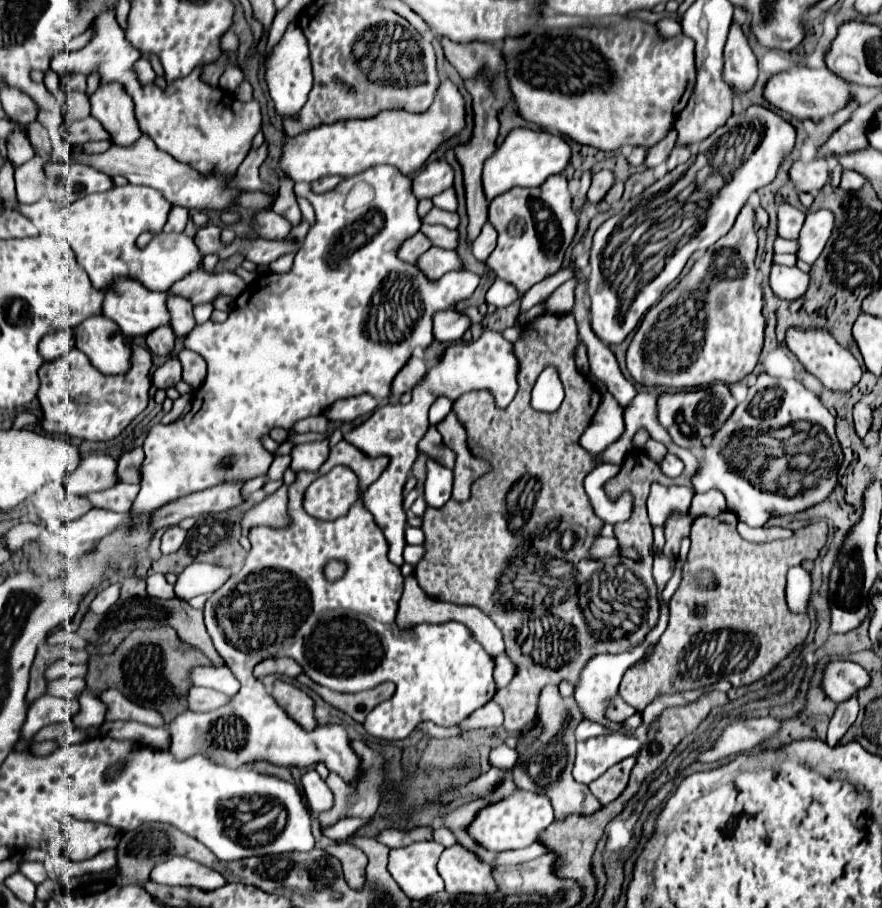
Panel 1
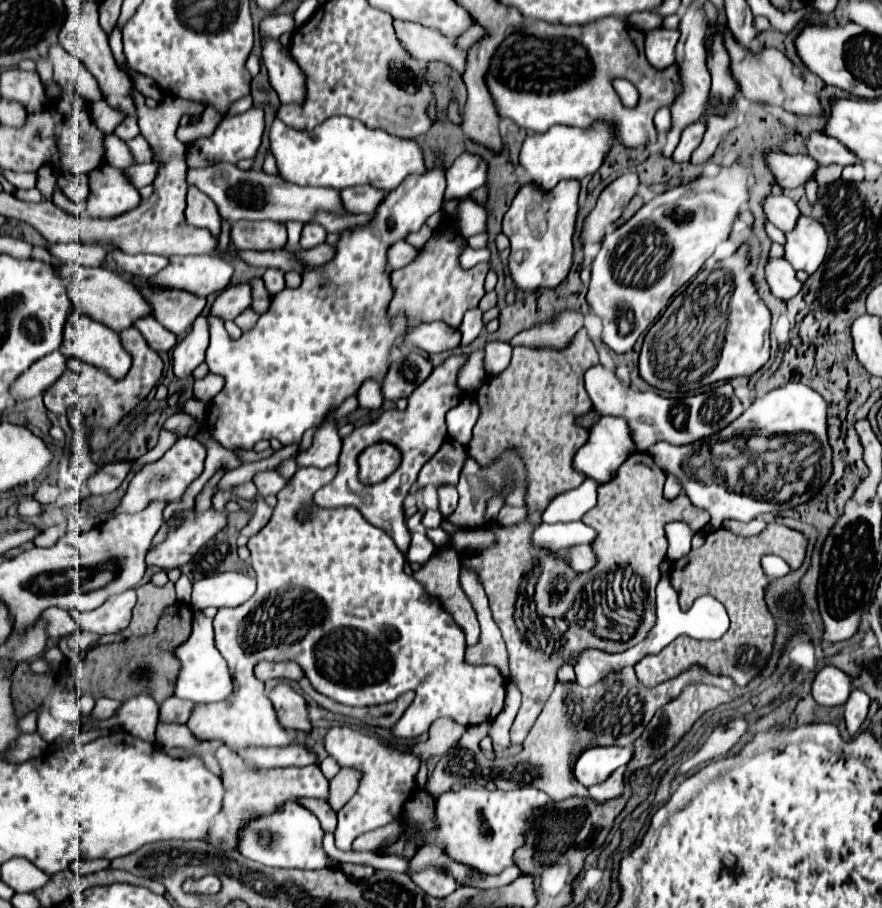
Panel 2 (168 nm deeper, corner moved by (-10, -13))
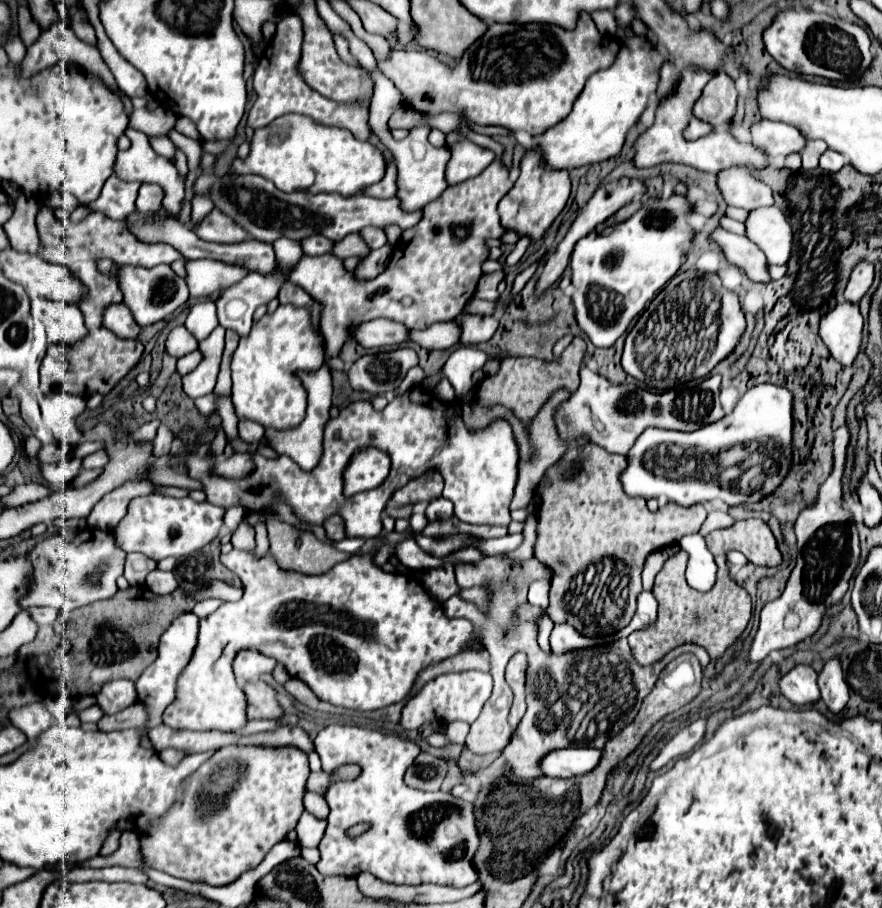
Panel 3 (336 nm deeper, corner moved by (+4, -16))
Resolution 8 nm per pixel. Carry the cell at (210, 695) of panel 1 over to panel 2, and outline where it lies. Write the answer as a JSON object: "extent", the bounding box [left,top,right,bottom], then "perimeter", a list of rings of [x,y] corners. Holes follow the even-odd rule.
{"extent":[160,697,196,723],"perimeter":[[[170,697],[164,701],[164,705],[160,709],[160,719],[168,721],[168,723],[186,723],[190,719],[190,713],[194,711],[194,707],[196,707],[196,703],[192,703],[192,701]]]}

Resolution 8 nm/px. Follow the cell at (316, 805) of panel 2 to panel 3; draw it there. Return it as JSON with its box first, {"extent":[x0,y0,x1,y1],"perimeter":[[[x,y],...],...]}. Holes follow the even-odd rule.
{"extent":[304,792,329,819],"perimeter":[[[306,792],[304,806],[306,806],[306,812],[310,812],[318,819],[326,819],[329,814],[329,807],[324,796],[320,796],[316,792]]]}

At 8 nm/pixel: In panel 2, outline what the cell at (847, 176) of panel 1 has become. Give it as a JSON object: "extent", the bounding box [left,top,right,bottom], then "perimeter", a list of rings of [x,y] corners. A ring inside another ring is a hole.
{"extent":[842,165,864,183],"perimeter":[[[850,165],[842,171],[842,179],[850,183],[858,183],[864,179],[864,167],[862,165]]]}

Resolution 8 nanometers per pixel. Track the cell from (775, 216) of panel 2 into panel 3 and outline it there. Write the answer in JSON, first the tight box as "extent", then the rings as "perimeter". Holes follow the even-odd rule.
{"extent":[716,166,774,210],"perimeter":[[[744,166],[726,168],[726,172],[718,172],[716,184],[718,184],[722,198],[730,206],[754,210],[760,206],[772,206],[774,204],[770,186],[766,186],[758,176],[754,176]]]}

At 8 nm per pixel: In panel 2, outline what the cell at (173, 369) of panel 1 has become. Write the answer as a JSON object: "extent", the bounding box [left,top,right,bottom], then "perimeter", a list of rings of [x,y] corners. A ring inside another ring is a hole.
{"extent":[172,315,210,379],"perimeter":[[[202,315],[194,321],[190,333],[186,333],[186,337],[174,347],[172,365],[178,379],[190,377],[194,367],[198,367],[204,361],[208,337],[210,337],[210,325],[208,319]]]}

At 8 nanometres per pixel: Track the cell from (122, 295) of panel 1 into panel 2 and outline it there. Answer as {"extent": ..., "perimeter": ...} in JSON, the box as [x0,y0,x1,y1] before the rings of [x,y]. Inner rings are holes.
{"extent":[58,263,152,333],"perimeter":[[[76,263],[62,265],[58,269],[58,275],[62,279],[68,279],[66,287],[68,287],[70,299],[74,301],[74,307],[80,313],[90,315],[94,321],[100,321],[106,327],[114,329],[116,333],[122,333],[124,329],[132,327],[134,321],[152,315],[152,309],[150,309],[150,303],[146,301],[146,297],[142,297],[142,293],[136,289],[136,285],[130,279],[124,279],[122,275],[116,275],[106,269],[82,267]]]}

